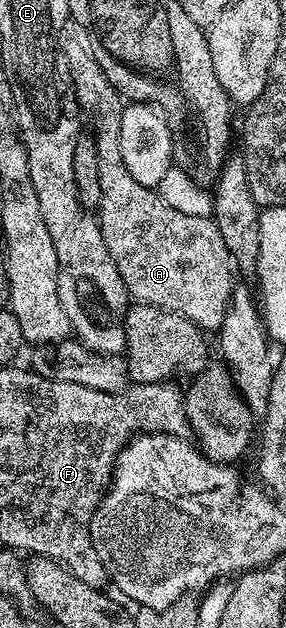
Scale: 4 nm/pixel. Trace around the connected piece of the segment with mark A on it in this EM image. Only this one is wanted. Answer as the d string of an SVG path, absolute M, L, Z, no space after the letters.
M68 19L60 29L60 50L64 50L64 58L68 58L68 70L79 109L83 113L94 112L92 131L96 138L96 159L100 165L100 202L96 209L96 219L102 227L108 254L112 254L112 262L116 262L116 270L120 270L120 278L124 278L124 286L139 304L151 304L180 314L203 330L221 328L224 314L230 304L230 295L234 292L236 272L232 267L228 247L220 236L220 230L209 216L196 217L172 209L155 189L145 188L143 184L136 182L136 178L132 178L132 174L128 174L128 166L120 150L120 122L124 98L115 90L112 82L108 82L100 62L96 62L96 54L92 54L92 34L88 34L88 30L80 26L80 22Z

